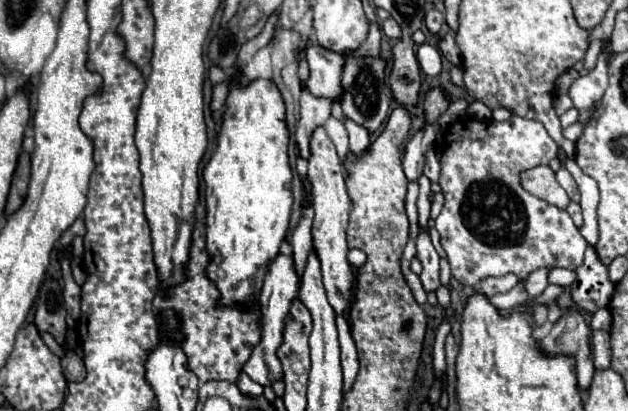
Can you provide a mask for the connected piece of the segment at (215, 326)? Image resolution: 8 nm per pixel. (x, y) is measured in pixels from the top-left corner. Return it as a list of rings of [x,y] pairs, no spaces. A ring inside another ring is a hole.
[[[197,223],[193,229],[193,253],[189,255],[189,281],[185,281],[185,285],[177,285],[169,301],[161,301],[161,297],[155,297],[153,311],[157,313],[161,305],[173,305],[173,309],[181,313],[185,333],[183,349],[189,359],[189,369],[195,371],[199,383],[211,379],[225,379],[235,383],[237,373],[243,369],[245,361],[249,359],[249,353],[253,351],[253,345],[257,345],[257,337],[261,337],[261,333],[257,333],[257,311],[219,307],[217,287],[205,275],[207,265],[209,255],[205,249],[205,227]]]

